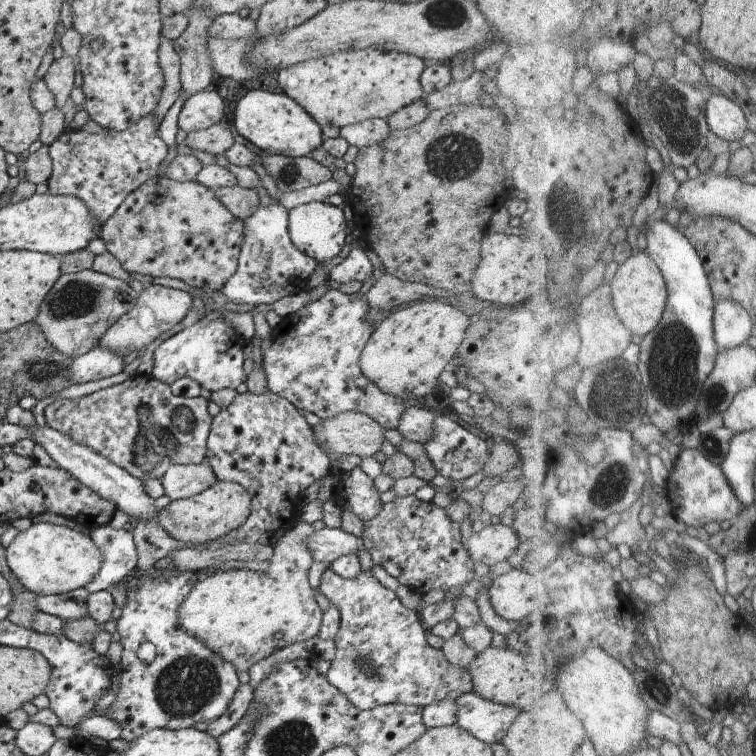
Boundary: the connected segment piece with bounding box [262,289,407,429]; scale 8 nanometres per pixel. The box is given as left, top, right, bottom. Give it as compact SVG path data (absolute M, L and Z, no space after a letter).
M329 289L326 294L324 294L321 298L318 298L316 302L304 305L295 313L283 317L279 325L273 328L271 338L272 345L268 348L262 358L262 366L264 366L263 368L267 378L266 384L268 384L268 391L283 396L286 400L292 402L297 409L308 410L323 420L326 420L326 418L332 418L332 416L336 416L336 414L340 414L340 412L351 412L354 414L360 413L369 416L372 420L378 422L378 424L380 424L380 426L384 429L397 429L398 424L400 424L400 418L404 416L407 403L399 398L394 398L394 396L390 396L389 394L384 394L384 392L382 392L378 386L372 384L372 382L370 382L370 380L366 378L366 375L362 374L362 371L360 370L360 358L362 351L364 350L364 346L366 342L368 342L371 334L377 328L376 324L372 326L372 324L368 322L368 311L369 302L368 298L366 298L366 294L346 294L346 292L340 292L338 289Z

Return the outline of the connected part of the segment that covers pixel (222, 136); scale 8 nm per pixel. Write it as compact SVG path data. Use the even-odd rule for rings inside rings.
M223 121L207 129L187 133L184 143L194 150L202 150L212 155L224 154L234 144L234 134L226 126L226 121Z

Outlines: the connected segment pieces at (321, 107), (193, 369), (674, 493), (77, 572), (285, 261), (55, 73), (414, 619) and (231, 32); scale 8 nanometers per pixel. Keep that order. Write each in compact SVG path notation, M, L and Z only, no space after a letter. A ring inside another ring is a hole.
M375 48L345 50L292 64L278 73L278 84L321 126L341 129L366 120L386 119L423 98L420 75L428 63L416 55Z
M222 320L206 324L195 322L154 348L151 376L158 377L168 385L180 378L192 378L201 388L211 392L225 388L236 389L247 379L242 367L245 360L242 349L245 344L245 336L236 334L234 328Z
M702 448L682 451L676 456L677 462L672 470L667 488L673 511L688 525L706 526L711 522L721 523L725 520L734 522L736 517L746 509L742 498L734 490L722 464L716 464Z
M40 522L22 532L5 547L5 558L18 582L37 595L48 596L84 588L100 572L104 556L88 532L78 532L65 525Z
M275 202L266 208L260 205L245 220L238 266L222 286L221 292L234 304L252 304L257 307L261 304L274 304L284 296L292 296L305 289L317 263L292 244L288 236L287 210Z
M61 57L51 64L50 72L47 74L46 84L56 99L56 108L66 110L70 104L70 92L74 84L74 73L76 66L74 60Z
M328 568L320 578L318 590L340 611L340 630L333 638L336 653L327 672L327 679L356 708L368 710L382 704L402 703L423 709L434 701L457 699L464 693L472 692L473 680L469 669L450 664L441 650L430 645L427 640L429 630L419 620L418 613L406 608L396 592L384 587L372 573L361 571L356 578L346 579Z
M239 13L218 15L208 28L209 36L222 39L255 37L256 32L256 23L249 17L242 18Z

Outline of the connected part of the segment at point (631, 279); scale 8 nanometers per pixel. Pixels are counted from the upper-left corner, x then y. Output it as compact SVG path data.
M650 252L638 253L621 265L612 280L619 317L635 332L645 337L660 326L670 300L669 282L662 267Z

